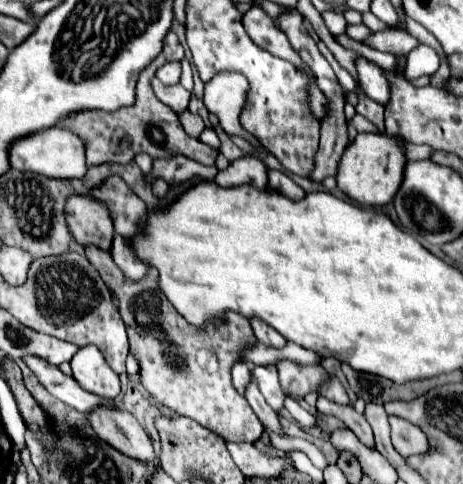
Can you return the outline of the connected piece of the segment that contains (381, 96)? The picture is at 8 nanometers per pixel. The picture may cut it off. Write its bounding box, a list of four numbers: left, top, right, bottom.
[357,58,389,104]

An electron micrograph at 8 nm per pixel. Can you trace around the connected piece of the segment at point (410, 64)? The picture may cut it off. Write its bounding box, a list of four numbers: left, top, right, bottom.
[405,44,441,80]

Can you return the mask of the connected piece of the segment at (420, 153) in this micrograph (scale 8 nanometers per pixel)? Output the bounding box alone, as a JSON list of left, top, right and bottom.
[403,142,433,160]

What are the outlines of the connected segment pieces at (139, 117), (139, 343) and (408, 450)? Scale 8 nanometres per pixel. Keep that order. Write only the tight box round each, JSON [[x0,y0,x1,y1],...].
[[63,72,217,166],[85,246,263,444],[389,416,427,458]]

